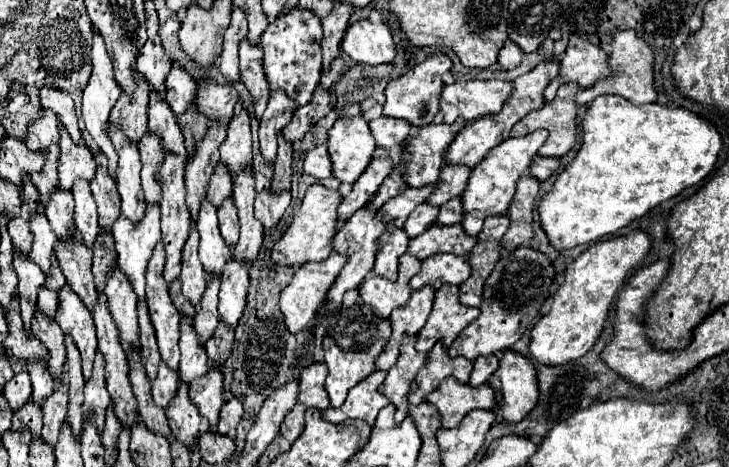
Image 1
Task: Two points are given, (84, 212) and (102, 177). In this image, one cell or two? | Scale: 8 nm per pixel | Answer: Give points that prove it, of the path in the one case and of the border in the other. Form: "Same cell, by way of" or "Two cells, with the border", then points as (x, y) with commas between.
Two cells, with the border (89, 183), (92, 194), (96, 199), (96, 204), (98, 207), (98, 216), (101, 232)

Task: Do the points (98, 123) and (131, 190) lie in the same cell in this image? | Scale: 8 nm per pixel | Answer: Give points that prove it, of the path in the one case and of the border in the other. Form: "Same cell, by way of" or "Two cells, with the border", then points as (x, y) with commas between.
Two cells, with the border (110, 122), (108, 134), (110, 134), (111, 141), (114, 143), (114, 148), (119, 156), (118, 169), (115, 175), (116, 179)

